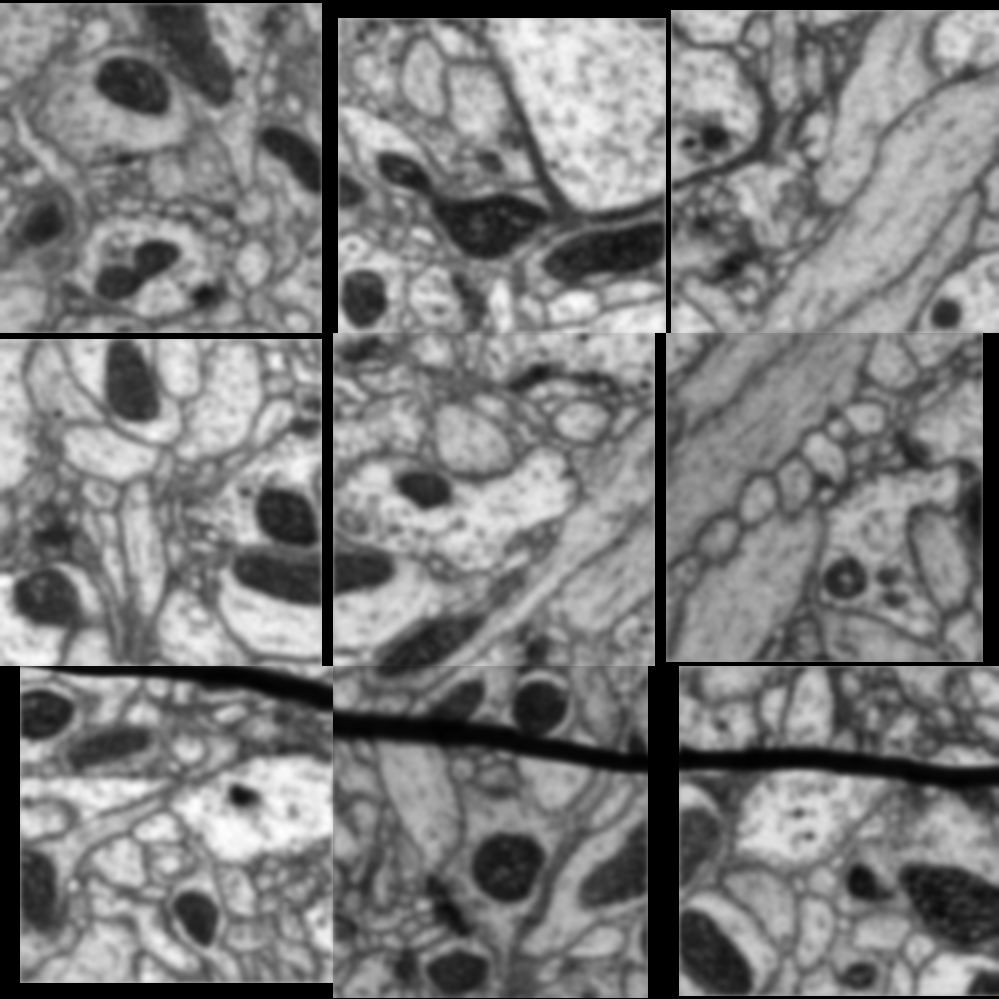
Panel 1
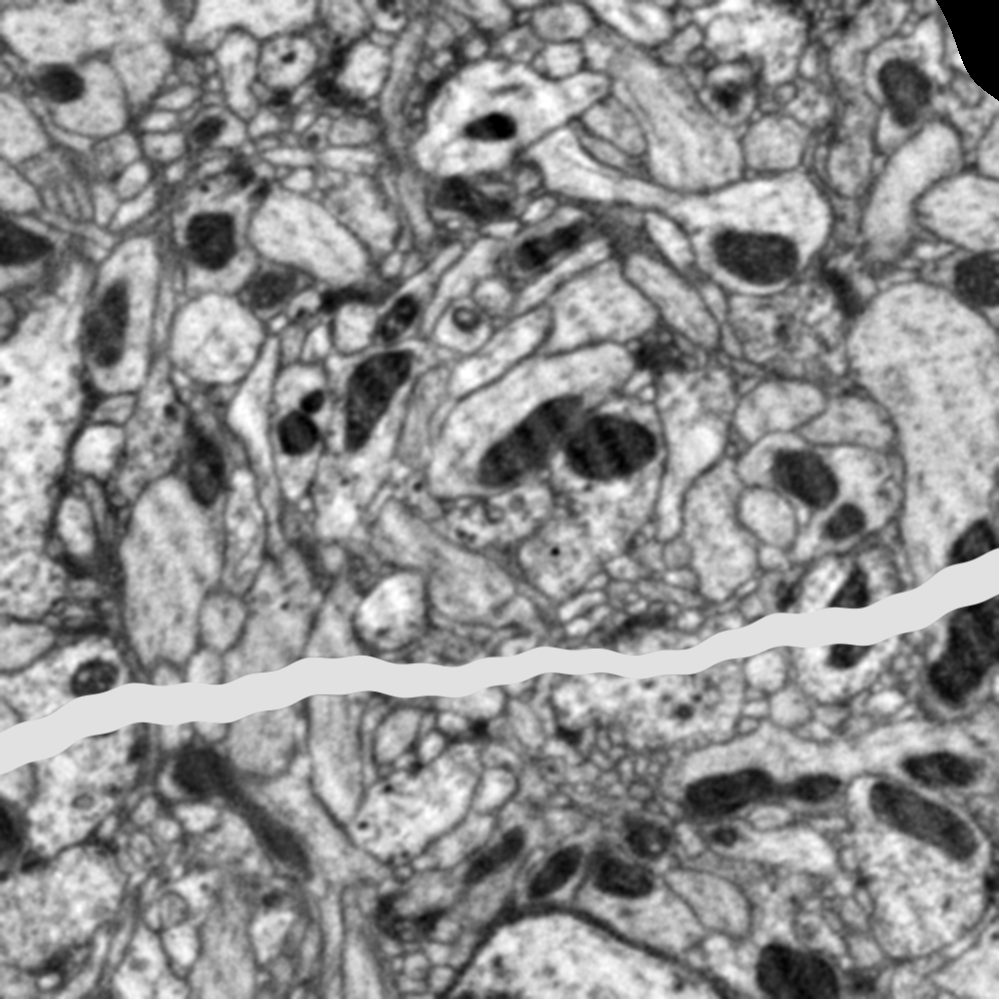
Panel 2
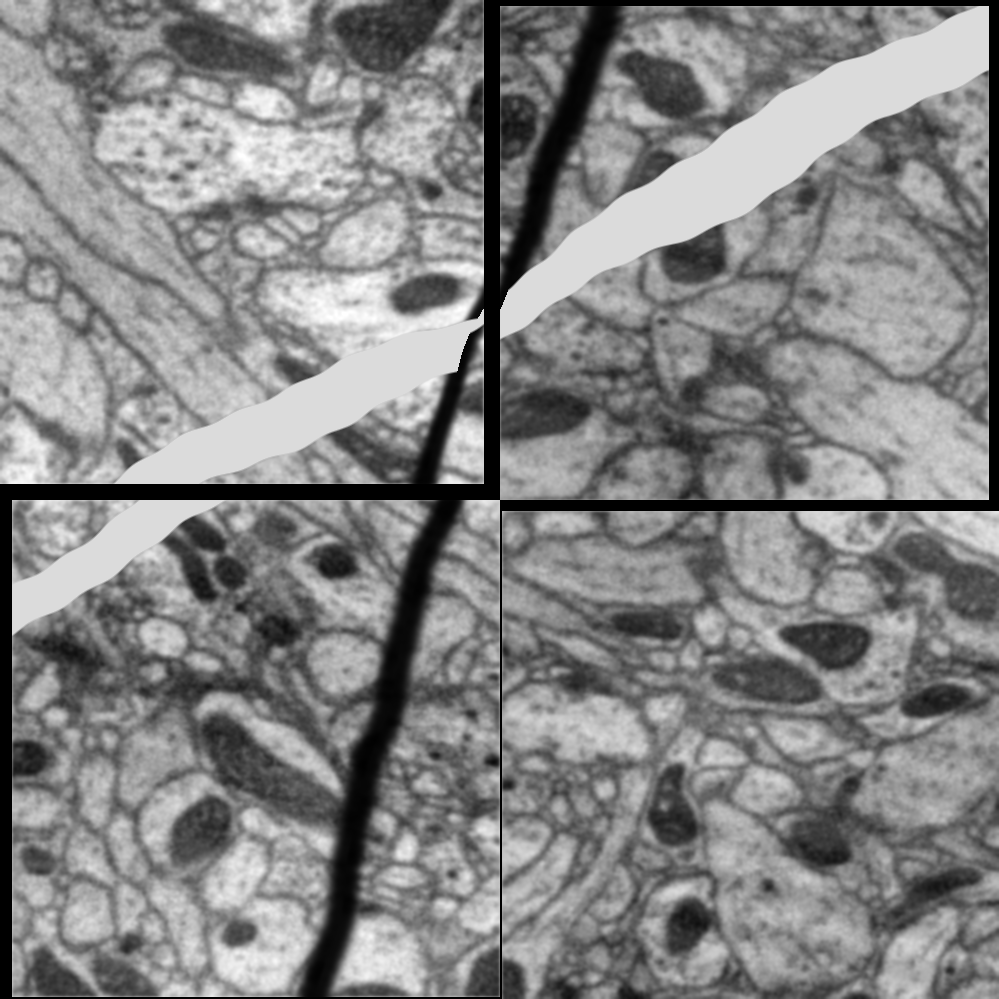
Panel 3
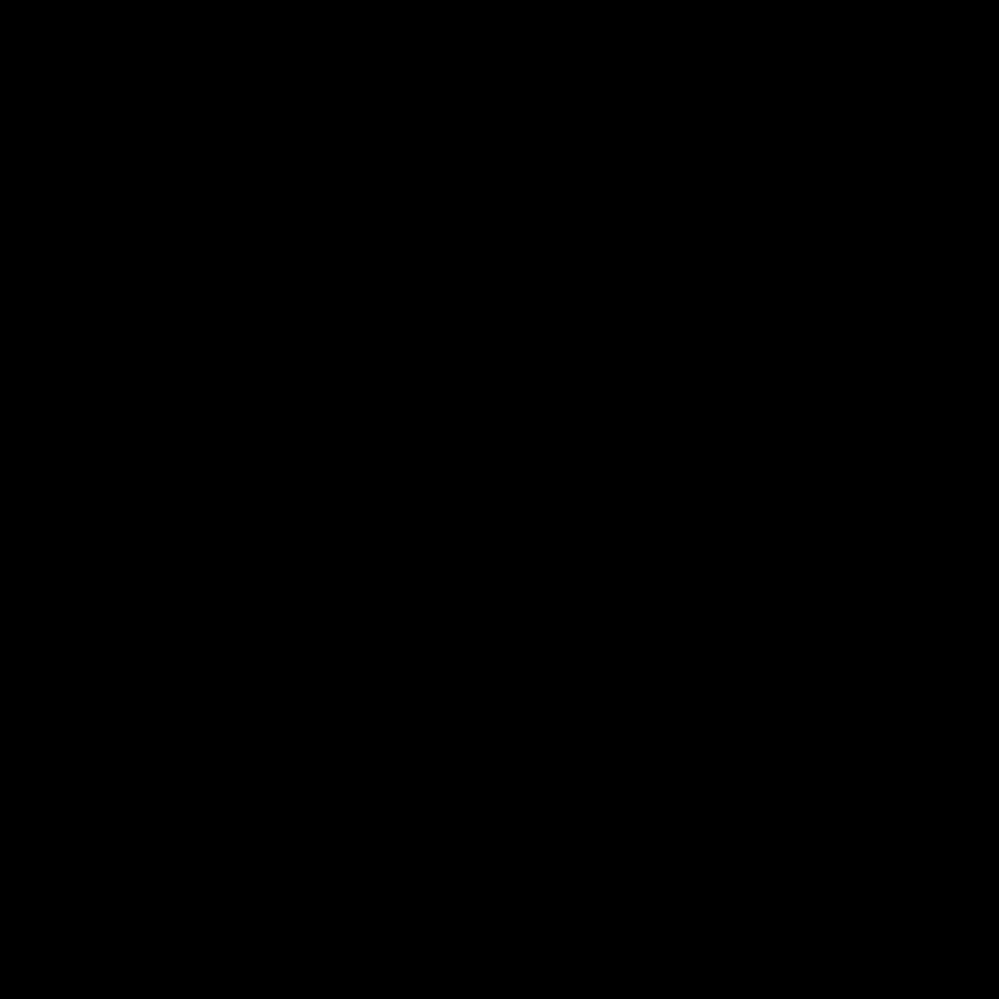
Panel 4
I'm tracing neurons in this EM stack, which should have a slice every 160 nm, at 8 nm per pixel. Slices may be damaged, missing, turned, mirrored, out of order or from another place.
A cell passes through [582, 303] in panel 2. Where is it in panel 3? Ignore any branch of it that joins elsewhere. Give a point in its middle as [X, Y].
[654, 487]

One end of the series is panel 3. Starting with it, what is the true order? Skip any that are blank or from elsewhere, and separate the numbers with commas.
3, 1, 2

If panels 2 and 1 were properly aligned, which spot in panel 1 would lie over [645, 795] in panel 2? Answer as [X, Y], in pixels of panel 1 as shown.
[439, 238]

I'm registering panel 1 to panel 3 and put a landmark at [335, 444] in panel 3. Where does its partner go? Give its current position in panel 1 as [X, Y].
[514, 599]

